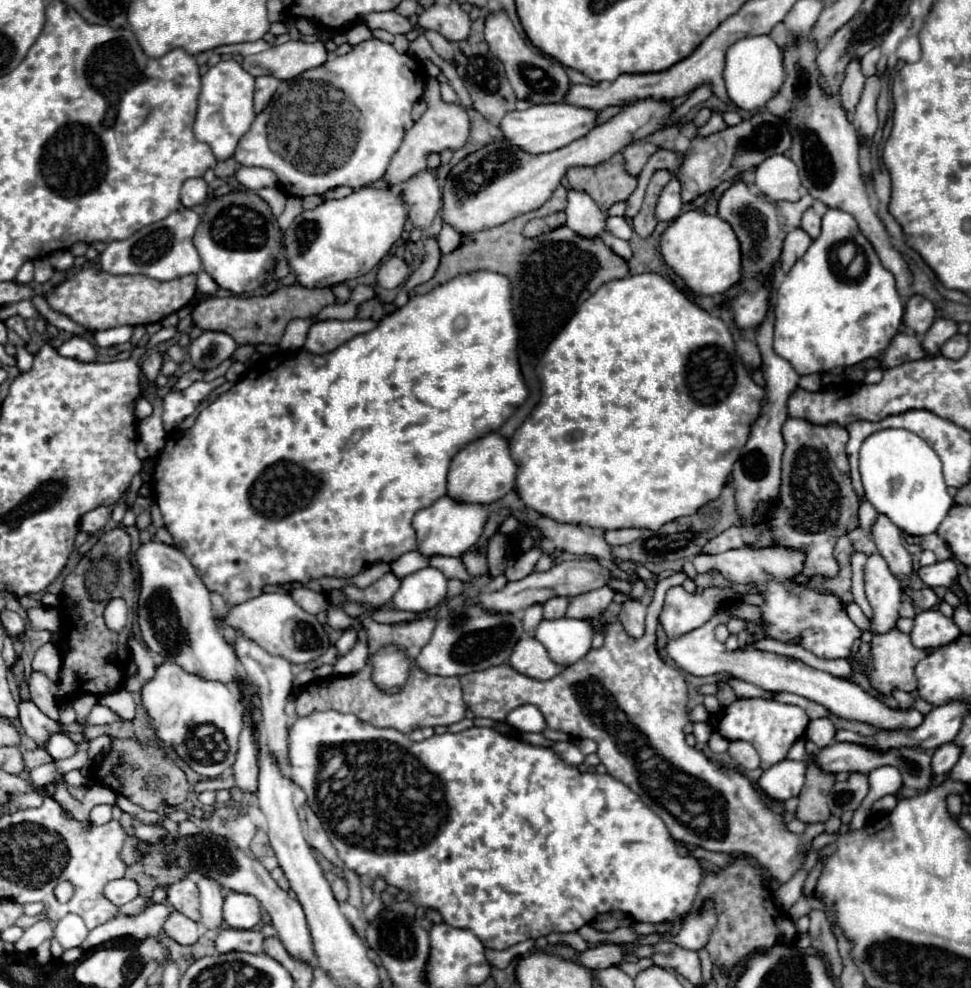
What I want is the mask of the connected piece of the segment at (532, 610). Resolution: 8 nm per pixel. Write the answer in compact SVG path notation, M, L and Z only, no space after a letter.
M531 604L529 608L523 610L523 626L529 636L533 636L533 630L537 628L537 622L541 622L541 620L543 620L543 606L541 604Z

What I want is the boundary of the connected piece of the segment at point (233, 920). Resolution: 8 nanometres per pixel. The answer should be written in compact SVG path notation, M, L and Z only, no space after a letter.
M229 892L225 898L223 918L231 928L239 928L239 930L255 928L261 920L261 912L263 912L261 902L257 902L257 898L253 896Z

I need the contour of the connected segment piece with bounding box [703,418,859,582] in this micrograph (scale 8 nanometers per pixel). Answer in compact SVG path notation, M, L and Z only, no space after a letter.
M787 418L783 426L785 454L783 454L783 484L779 506L773 514L763 514L759 524L731 526L713 542L705 544L705 554L719 554L729 548L741 546L773 546L775 542L785 548L803 550L807 560L797 582L807 582L815 574L837 576L839 566L833 560L833 546L839 536L859 526L859 502L853 494L849 462L845 446L849 434L843 426L815 426L805 420Z

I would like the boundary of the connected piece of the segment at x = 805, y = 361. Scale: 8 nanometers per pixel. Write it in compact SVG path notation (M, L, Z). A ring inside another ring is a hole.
M827 210L821 224L821 236L813 240L805 256L795 262L795 266L785 274L779 288L775 290L775 342L773 342L775 352L781 358L785 358L799 376L829 372L833 368L859 364L867 358L881 358L887 346L891 344L893 336L899 332L901 324L903 324L903 302L897 294L893 274L889 274L889 270L881 266L881 260L877 258L873 246L857 230L857 222L851 214L845 214L841 210ZM843 242L857 244L867 258L865 274L859 280L839 282L831 272L831 254Z

